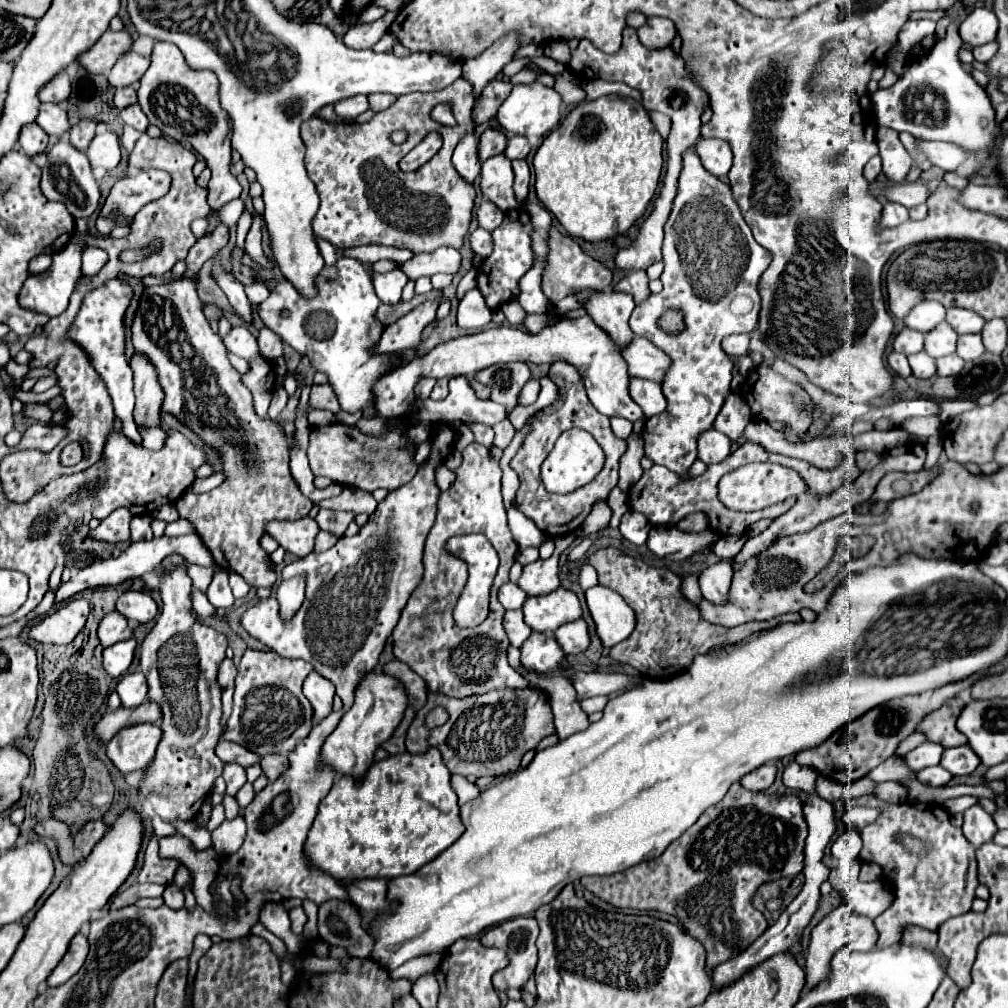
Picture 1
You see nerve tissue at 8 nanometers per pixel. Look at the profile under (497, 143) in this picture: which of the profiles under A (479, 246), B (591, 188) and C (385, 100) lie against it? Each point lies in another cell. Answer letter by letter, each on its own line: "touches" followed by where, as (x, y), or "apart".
A: apart
B: apart
C: apart

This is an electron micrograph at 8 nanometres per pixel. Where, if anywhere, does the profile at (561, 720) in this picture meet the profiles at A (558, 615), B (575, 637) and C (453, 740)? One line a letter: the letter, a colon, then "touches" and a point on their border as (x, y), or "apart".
A: apart
B: apart
C: touches (551, 710)

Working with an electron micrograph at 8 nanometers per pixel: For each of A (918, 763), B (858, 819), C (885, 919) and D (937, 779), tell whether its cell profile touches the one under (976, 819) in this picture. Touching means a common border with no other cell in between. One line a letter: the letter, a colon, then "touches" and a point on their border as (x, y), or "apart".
A: apart
B: apart
C: touches (966, 839)
D: apart

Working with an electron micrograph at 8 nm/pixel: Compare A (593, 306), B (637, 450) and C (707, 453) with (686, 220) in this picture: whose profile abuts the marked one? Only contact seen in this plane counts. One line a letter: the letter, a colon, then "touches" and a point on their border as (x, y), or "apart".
A: touches (629, 323)
B: touches (643, 443)
C: touches (697, 437)

